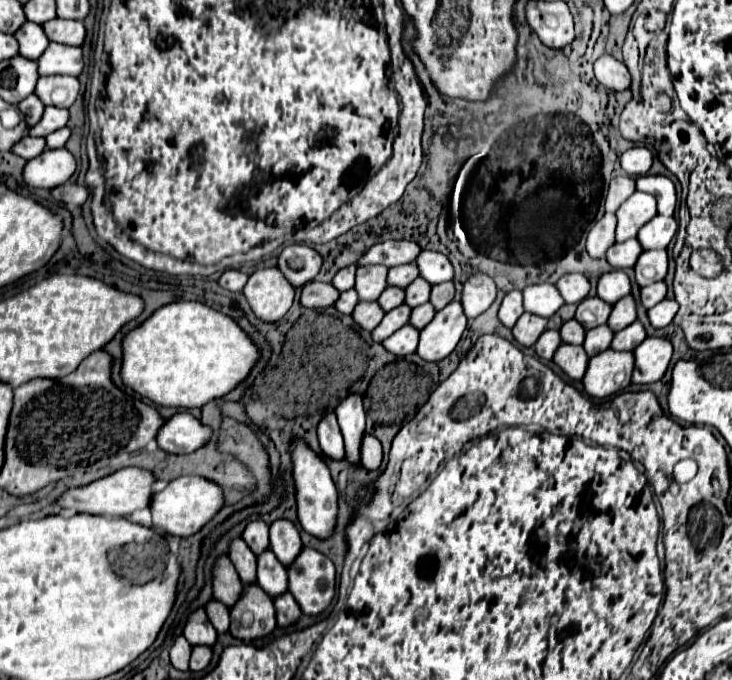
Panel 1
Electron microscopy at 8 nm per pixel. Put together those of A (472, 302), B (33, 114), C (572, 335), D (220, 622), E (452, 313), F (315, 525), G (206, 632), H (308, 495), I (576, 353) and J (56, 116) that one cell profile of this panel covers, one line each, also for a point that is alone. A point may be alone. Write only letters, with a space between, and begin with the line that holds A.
A
B
C
D
E
F H
G
I
J

